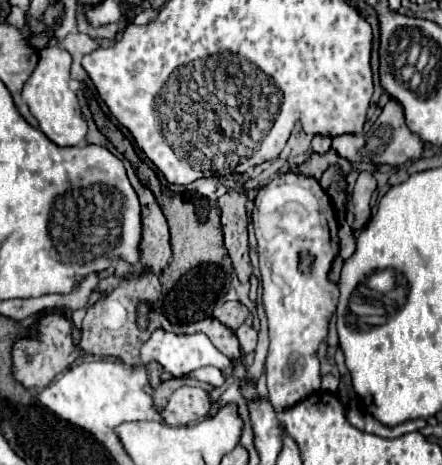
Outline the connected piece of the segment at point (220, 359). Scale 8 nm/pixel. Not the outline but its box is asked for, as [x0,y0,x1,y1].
[141,328,233,378]

